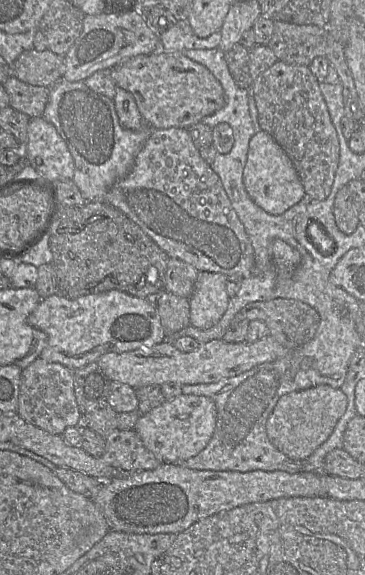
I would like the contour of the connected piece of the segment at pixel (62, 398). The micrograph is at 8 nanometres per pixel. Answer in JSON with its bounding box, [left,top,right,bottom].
[16,357,83,435]

